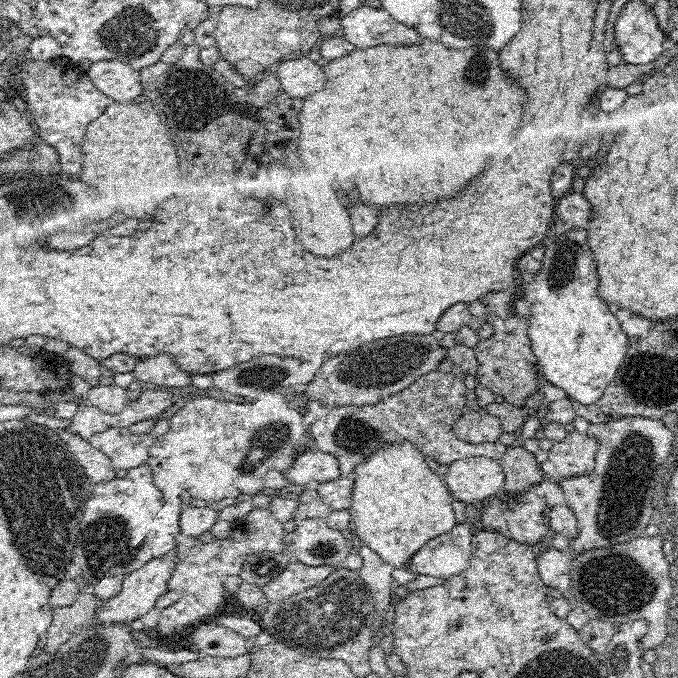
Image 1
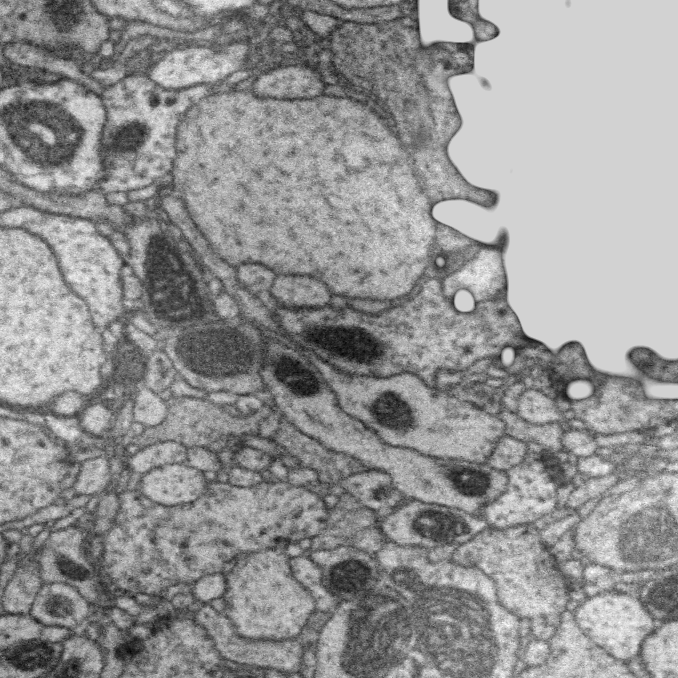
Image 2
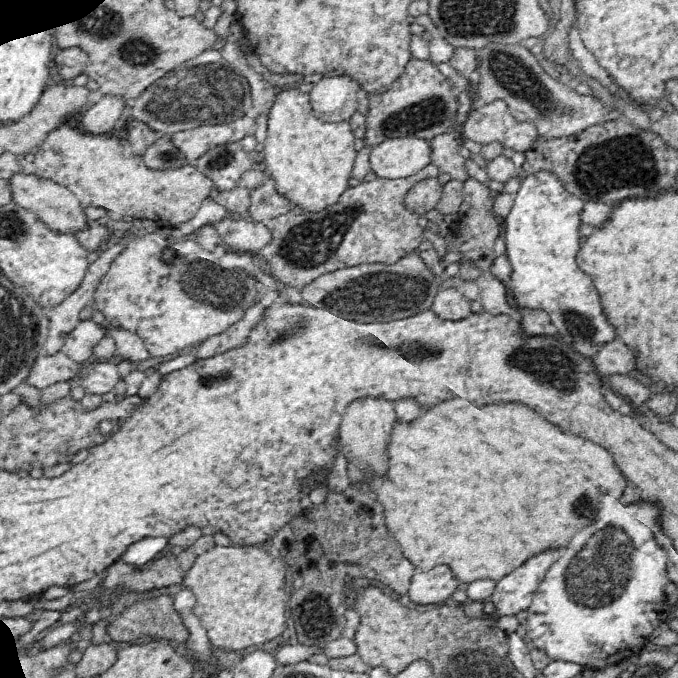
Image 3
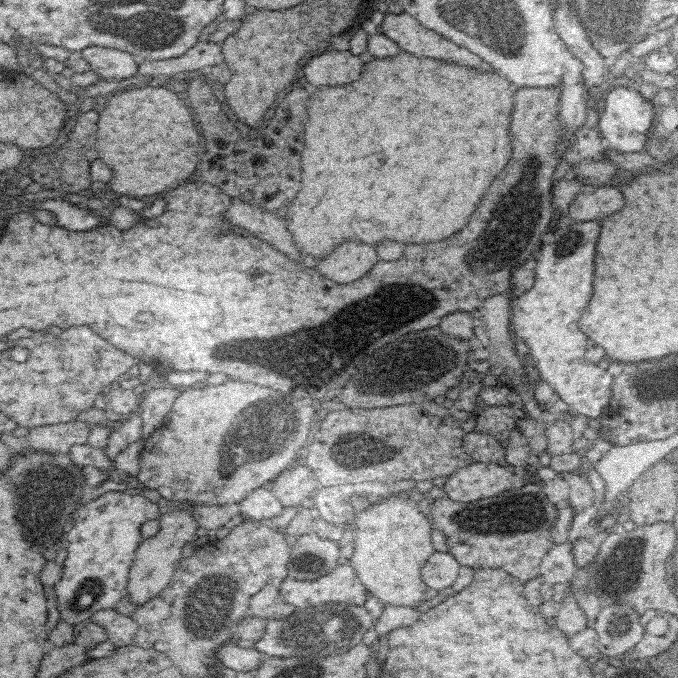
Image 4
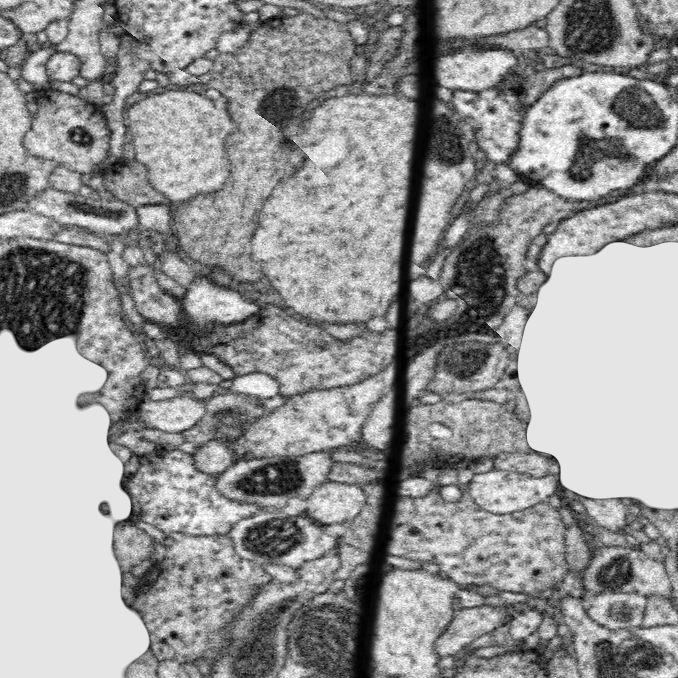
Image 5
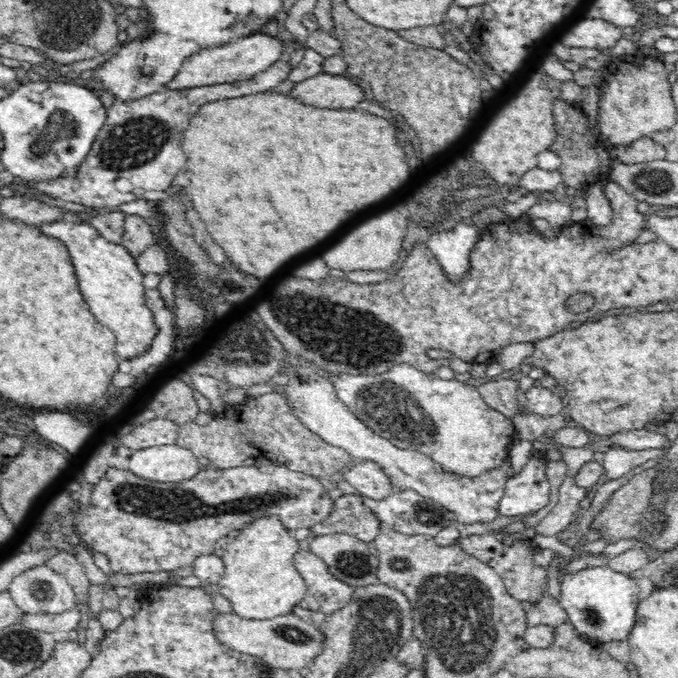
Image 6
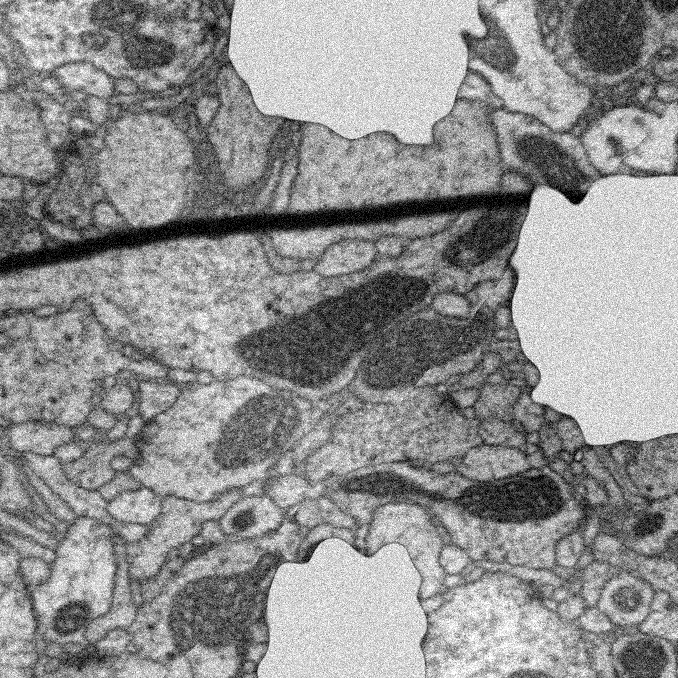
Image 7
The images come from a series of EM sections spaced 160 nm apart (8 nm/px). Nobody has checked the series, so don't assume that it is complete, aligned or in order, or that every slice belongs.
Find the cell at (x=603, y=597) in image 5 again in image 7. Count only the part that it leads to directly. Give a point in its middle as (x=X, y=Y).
(x=626, y=598)

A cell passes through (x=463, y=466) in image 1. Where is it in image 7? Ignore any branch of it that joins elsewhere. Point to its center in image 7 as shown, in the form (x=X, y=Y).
(x=492, y=462)

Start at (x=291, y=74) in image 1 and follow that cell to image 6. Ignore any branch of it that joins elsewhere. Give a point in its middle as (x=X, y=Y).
(x=323, y=91)

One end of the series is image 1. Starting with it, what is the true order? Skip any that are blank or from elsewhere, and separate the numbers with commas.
1, 3, 4, 7, 6, 2, 5

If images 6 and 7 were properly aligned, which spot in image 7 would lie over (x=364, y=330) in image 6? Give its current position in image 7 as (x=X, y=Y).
(x=294, y=338)

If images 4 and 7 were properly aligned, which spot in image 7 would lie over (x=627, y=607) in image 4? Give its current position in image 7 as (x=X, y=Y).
(x=633, y=591)

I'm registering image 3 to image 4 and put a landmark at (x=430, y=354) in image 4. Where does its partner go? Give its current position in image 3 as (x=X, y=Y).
(x=423, y=292)

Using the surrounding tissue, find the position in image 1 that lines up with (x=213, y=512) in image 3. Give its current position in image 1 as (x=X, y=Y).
(x=156, y=236)

